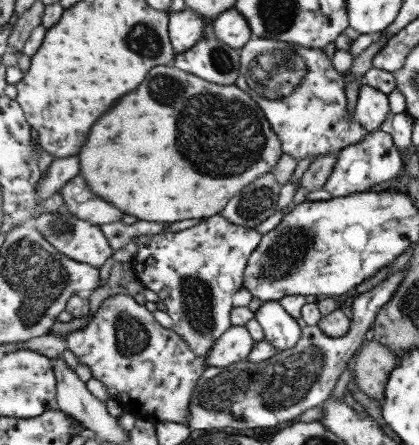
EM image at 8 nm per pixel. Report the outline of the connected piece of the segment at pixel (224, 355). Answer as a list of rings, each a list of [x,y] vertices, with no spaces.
[[[233,326],[218,339],[208,354],[209,366],[230,366],[247,360],[256,344],[248,328]]]

